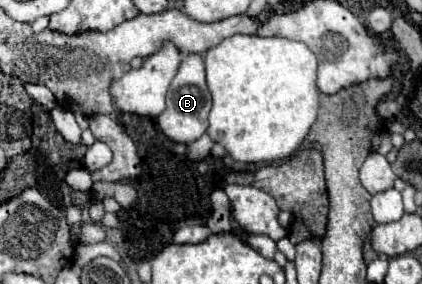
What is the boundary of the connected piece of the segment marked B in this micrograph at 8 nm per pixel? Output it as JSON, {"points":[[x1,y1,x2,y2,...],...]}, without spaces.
{"points":[[187,54,183,56,183,62,169,86,167,92,167,108,165,112,157,118,159,128,163,130,163,134,175,142,193,142,197,138,201,138,207,130,207,114,211,108,211,94,207,90,205,84,205,64,203,64,203,56,199,54]]}

